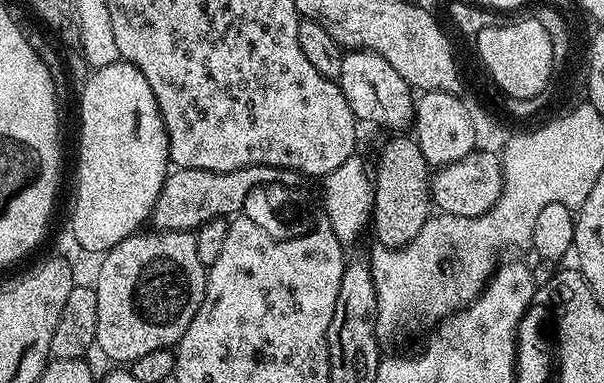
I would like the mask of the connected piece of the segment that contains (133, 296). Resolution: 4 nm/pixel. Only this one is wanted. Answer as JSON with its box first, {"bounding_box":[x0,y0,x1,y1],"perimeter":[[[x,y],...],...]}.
{"bounding_box":[96,231,207,363],"perimeter":[[[139,231],[133,237],[125,237],[120,243],[116,243],[116,247],[112,247],[101,258],[102,266],[98,269],[98,281],[96,280],[96,345],[106,357],[111,357],[114,363],[129,363],[140,359],[140,355],[148,355],[148,351],[156,351],[157,349],[169,349],[177,346],[179,339],[184,335],[184,331],[188,331],[188,323],[192,323],[192,319],[196,315],[196,311],[200,307],[200,303],[204,299],[204,291],[206,290],[207,266],[200,263],[200,255],[196,255],[196,239],[194,233],[164,233],[161,231]]]}

